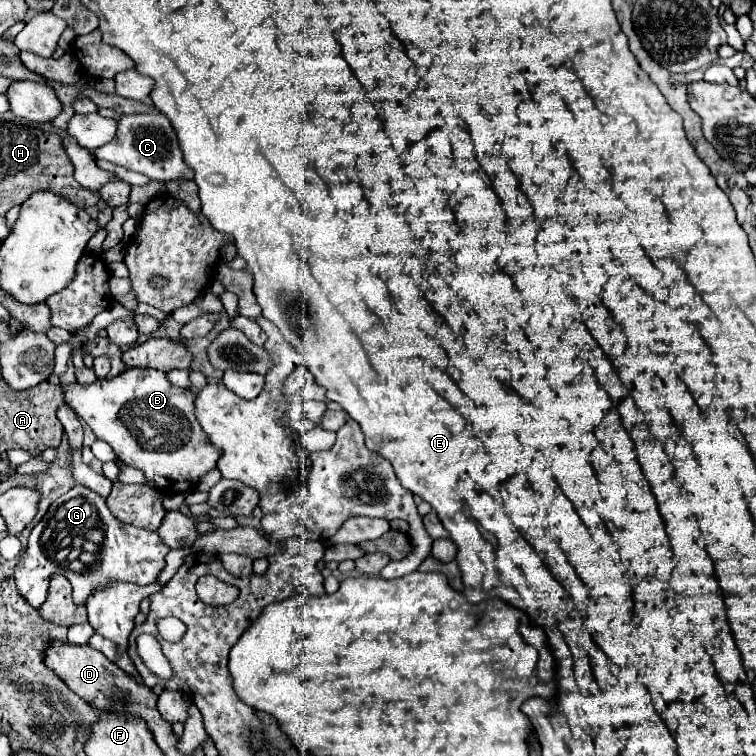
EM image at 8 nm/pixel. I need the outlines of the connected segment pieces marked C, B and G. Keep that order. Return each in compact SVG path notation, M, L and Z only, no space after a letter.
M152 111L146 115L124 115L118 121L118 131L114 141L102 145L94 151L96 159L106 159L116 165L122 165L130 171L138 171L148 175L154 181L174 181L174 179L192 179L194 171L184 163L182 151L178 145L176 131L166 115L160 111Z
M128 369L112 379L98 379L92 385L60 385L64 391L64 401L70 403L70 407L90 425L94 435L102 441L106 441L116 457L134 467L140 469L148 481L156 483L156 489L162 495L174 495L190 491L198 485L200 477L216 467L216 461L220 459L220 449L212 447L208 443L208 437L204 435L204 429L200 427L196 415L194 415L194 393L188 389L174 387L162 371L156 369Z
M76 485L56 499L42 521L32 529L28 547L18 559L14 579L20 595L32 607L40 607L44 597L48 597L50 579L54 575L64 575L72 585L74 603L86 605L92 591L112 581L134 585L154 583L166 565L168 551L168 545L158 537L158 533L118 523L98 493L84 485Z

